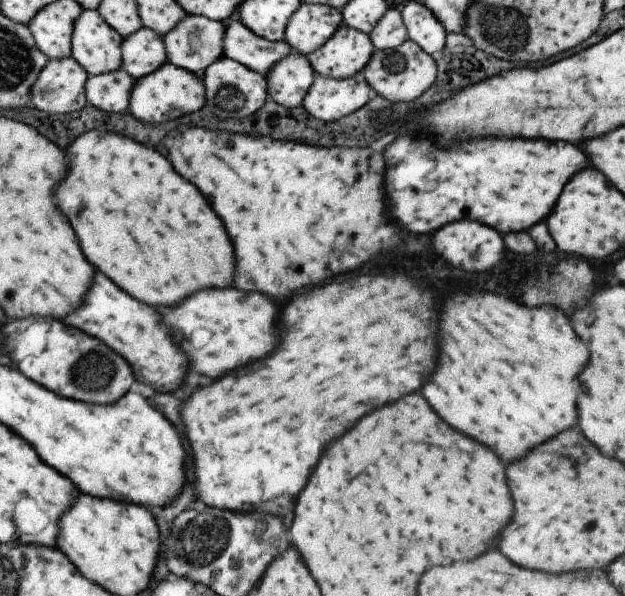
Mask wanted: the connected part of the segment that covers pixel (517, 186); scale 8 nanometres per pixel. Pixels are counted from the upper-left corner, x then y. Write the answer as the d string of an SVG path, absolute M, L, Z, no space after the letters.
M412 133L400 135L386 149L386 191L388 213L398 221L402 229L410 233L432 233L446 223L460 219L472 219L493 227L503 236L512 232L524 232L546 219L558 200L562 187L576 173L588 167L586 153L570 143L550 141L524 141L524 139L472 139L460 145L438 149L434 141L416 137Z

